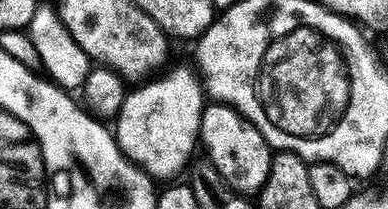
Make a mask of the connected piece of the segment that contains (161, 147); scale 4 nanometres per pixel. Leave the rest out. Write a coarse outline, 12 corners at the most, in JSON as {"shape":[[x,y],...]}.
{"shape":[[196,71],[128,89],[119,151],[156,180],[196,153],[205,87]]}

